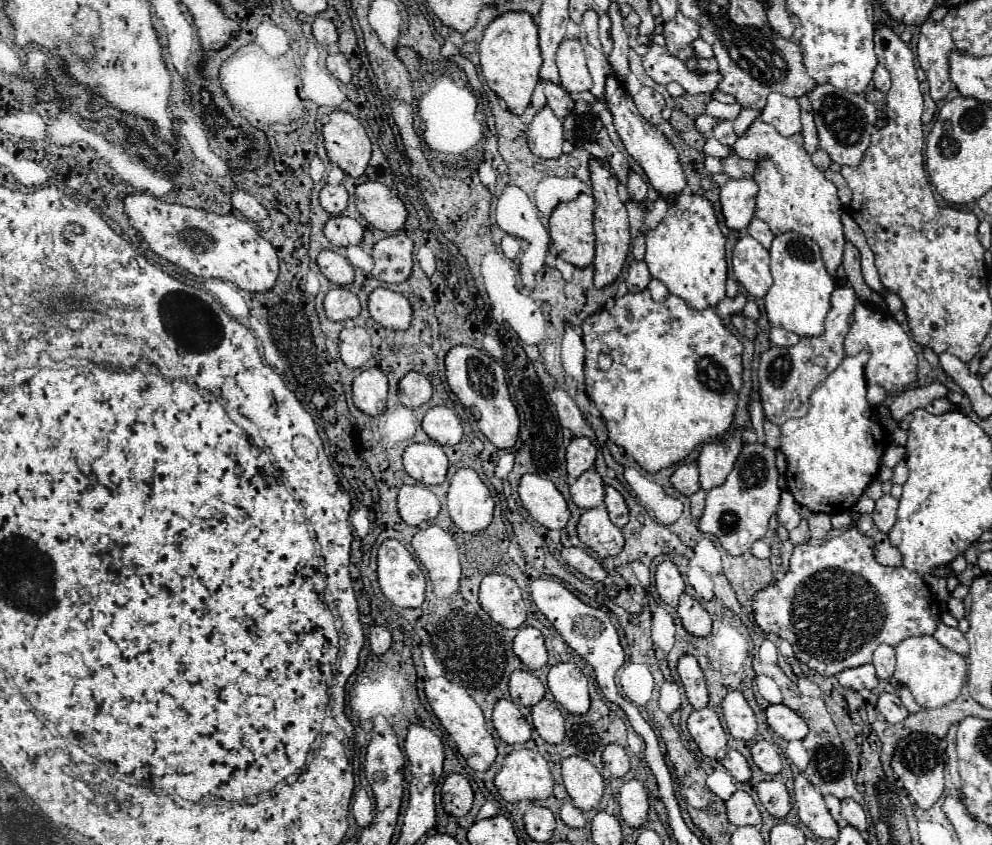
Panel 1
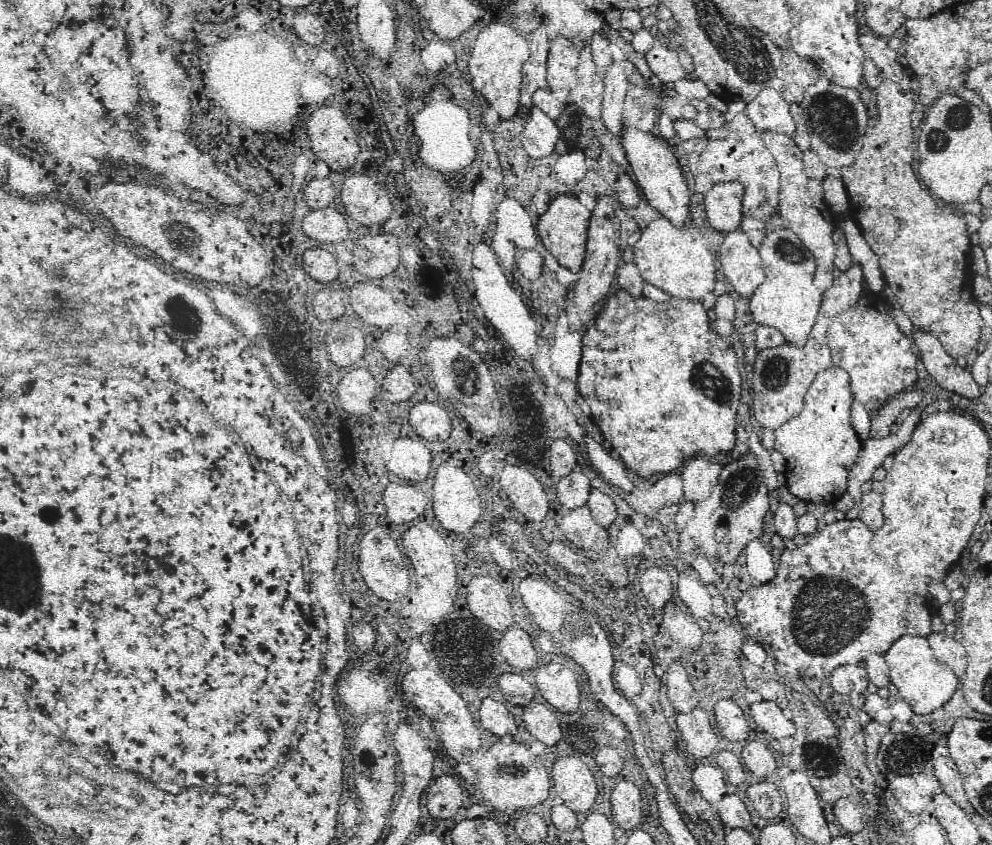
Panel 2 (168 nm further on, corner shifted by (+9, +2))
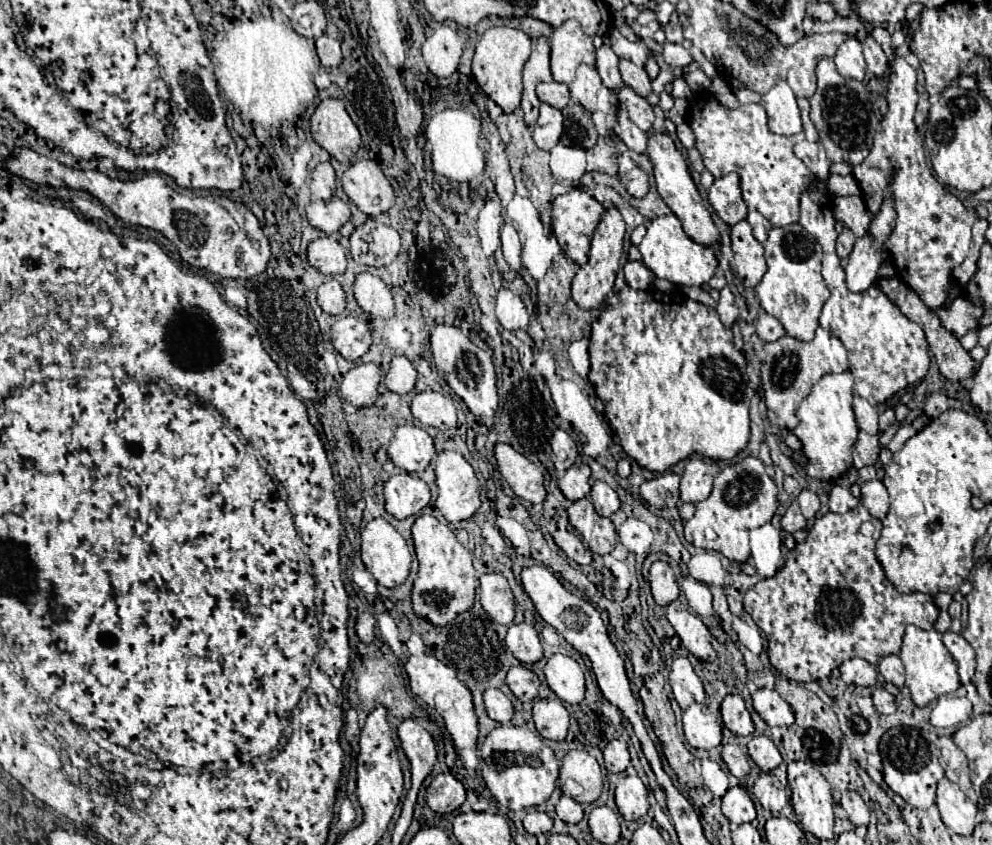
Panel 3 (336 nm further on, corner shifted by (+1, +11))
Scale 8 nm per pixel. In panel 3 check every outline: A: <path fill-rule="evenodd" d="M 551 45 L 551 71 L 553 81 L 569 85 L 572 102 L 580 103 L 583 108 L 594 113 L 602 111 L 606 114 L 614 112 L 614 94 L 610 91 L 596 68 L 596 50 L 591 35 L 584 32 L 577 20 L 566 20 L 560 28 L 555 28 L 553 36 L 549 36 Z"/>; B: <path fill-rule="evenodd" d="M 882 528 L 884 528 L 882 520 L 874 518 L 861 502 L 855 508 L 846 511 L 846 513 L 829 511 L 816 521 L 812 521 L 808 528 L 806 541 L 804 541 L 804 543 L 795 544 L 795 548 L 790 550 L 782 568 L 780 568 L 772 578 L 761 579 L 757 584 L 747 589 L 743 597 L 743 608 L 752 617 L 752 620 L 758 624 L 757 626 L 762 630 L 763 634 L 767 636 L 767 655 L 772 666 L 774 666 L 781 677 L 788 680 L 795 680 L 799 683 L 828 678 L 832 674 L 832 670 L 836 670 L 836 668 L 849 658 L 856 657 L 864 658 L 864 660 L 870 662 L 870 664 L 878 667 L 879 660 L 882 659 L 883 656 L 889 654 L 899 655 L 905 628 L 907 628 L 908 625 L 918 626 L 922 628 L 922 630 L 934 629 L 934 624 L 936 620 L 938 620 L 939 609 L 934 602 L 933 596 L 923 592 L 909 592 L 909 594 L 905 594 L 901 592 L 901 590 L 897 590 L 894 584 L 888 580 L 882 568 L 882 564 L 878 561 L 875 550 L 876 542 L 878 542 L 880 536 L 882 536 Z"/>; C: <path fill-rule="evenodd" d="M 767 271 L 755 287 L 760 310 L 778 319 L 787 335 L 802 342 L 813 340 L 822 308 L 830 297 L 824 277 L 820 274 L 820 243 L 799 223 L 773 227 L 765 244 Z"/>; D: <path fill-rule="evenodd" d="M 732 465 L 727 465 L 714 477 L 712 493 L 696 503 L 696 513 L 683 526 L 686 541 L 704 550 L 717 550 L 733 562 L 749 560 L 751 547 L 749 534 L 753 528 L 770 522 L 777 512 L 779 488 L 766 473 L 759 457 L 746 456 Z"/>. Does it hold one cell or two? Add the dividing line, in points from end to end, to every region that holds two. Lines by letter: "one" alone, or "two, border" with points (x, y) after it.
A: two, border (595, 65), (582, 63), (576, 69), (576, 75), (570, 84)
B: one
C: one
D: one

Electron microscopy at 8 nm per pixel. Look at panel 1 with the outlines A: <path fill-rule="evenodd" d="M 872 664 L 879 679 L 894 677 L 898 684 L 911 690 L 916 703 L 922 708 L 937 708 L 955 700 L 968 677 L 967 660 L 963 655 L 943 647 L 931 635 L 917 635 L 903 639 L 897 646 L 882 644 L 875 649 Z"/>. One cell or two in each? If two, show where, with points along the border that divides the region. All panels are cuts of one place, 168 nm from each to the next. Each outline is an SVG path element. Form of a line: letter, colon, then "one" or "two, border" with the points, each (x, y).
A: two, border (894, 646), (895, 666), (892, 676)

